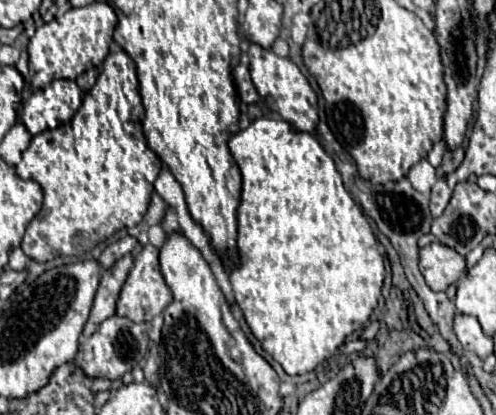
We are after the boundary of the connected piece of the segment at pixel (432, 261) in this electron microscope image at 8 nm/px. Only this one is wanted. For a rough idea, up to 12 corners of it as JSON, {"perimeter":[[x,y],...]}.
{"perimeter":[[434,241],[420,251],[432,291],[446,291],[466,273],[466,257]]}

